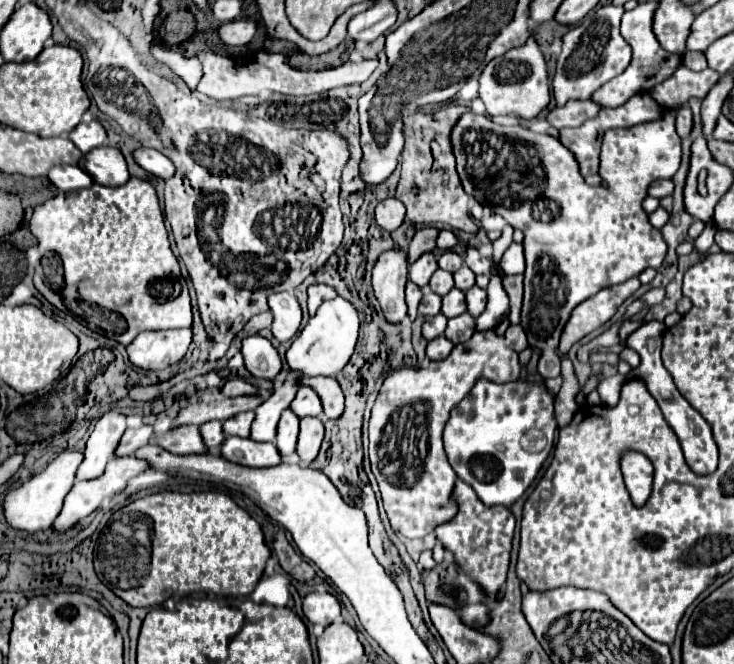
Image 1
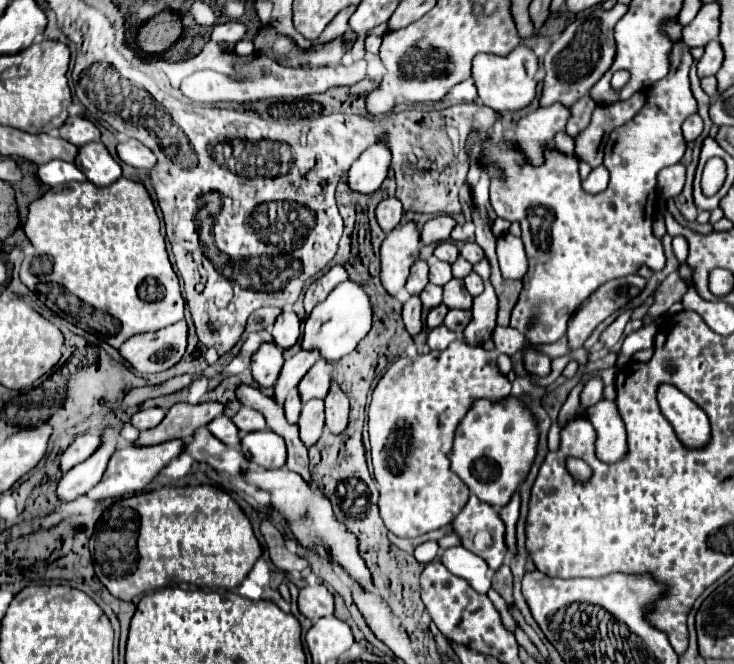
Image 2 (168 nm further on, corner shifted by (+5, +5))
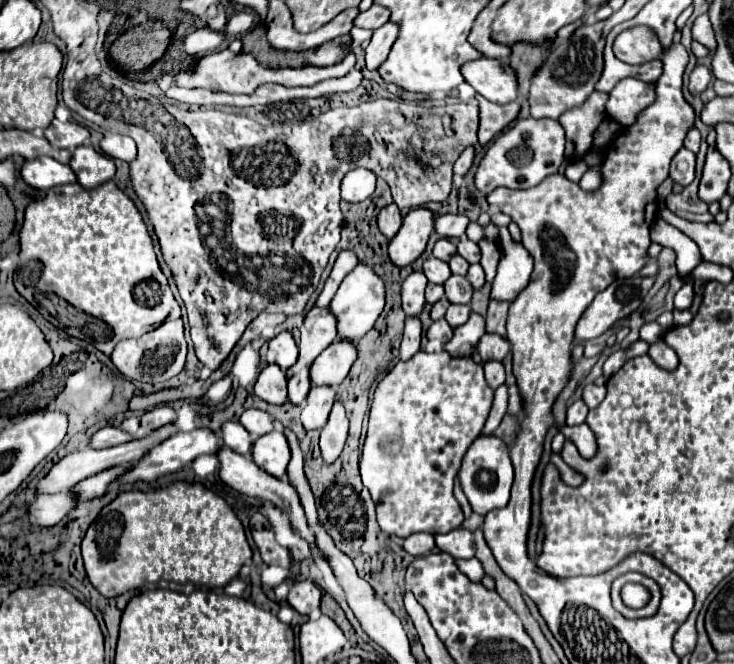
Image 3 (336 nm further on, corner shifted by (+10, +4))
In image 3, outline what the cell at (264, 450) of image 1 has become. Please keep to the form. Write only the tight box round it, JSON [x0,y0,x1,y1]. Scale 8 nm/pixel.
[252,431,290,477]

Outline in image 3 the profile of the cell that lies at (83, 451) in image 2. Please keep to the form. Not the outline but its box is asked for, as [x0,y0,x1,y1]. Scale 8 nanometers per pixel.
[90,427,134,449]

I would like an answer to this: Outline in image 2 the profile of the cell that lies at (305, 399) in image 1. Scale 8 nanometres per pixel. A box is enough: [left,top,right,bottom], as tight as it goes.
[297,360,333,402]

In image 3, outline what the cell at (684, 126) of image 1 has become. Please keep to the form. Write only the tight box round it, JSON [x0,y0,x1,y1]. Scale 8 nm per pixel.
[684,127,700,153]

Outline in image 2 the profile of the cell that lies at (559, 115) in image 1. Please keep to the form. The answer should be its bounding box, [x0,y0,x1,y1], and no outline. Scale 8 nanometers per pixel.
[515,104,571,164]

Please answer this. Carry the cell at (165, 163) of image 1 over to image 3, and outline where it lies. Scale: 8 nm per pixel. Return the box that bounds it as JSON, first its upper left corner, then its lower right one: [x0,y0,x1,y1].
[100,133,136,163]

